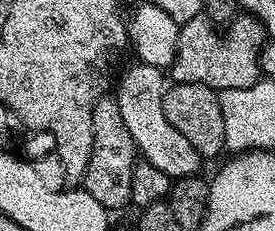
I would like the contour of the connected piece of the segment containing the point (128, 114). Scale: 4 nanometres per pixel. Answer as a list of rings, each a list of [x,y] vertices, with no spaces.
[[[133,62],[122,74],[118,84],[116,81],[113,97],[119,104],[119,112],[126,122],[127,132],[131,133],[133,143],[144,161],[152,164],[171,180],[194,177],[203,165],[201,154],[193,144],[188,143],[187,136],[172,127],[163,113],[162,100],[167,89],[164,71],[155,65]]]

